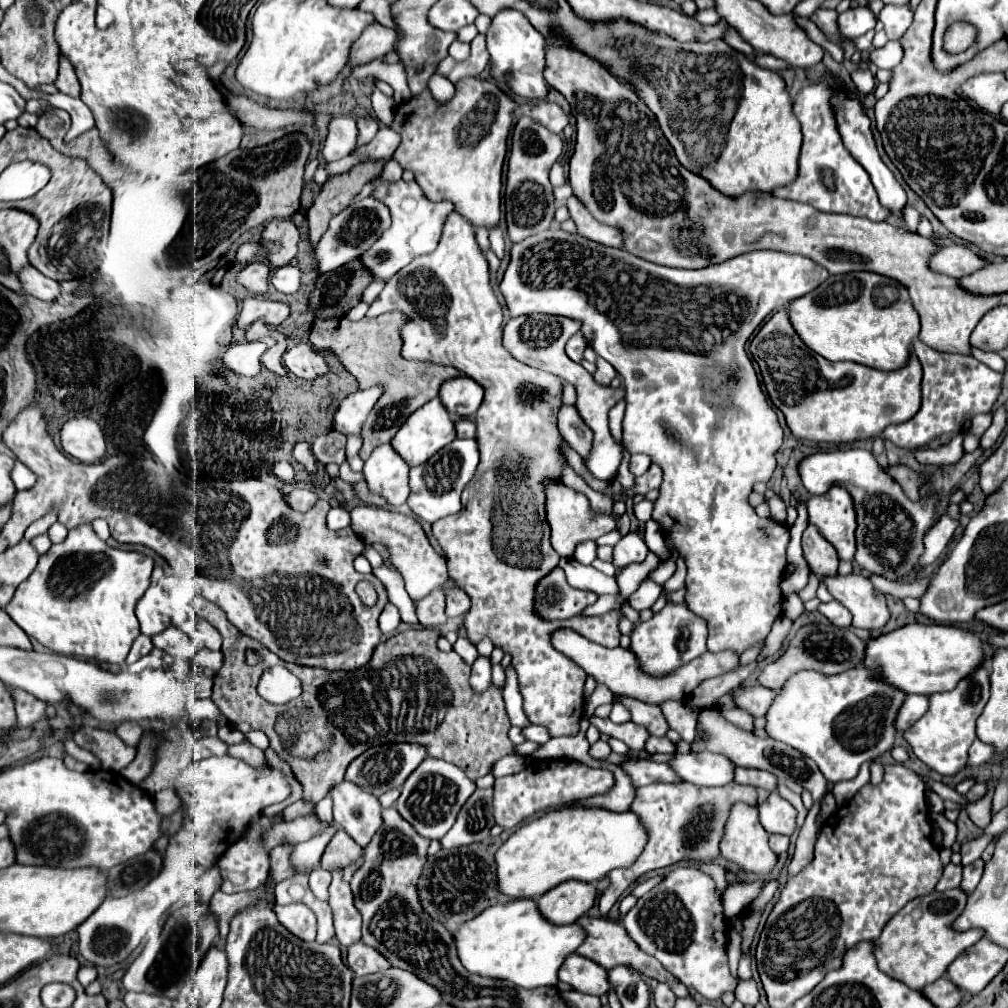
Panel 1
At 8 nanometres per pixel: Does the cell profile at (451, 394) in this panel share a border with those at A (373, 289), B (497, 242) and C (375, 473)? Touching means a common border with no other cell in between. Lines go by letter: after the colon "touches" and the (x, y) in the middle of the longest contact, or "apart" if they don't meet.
A: apart
B: apart
C: apart

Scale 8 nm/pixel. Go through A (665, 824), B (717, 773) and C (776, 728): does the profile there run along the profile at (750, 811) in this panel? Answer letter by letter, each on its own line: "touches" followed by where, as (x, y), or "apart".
A: touches (727, 819)
B: apart
C: apart

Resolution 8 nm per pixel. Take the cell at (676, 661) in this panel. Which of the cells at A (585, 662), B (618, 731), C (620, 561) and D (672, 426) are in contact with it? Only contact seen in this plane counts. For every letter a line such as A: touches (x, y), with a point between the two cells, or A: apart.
A: touches (690, 660)
B: apart
C: apart
D: touches (704, 619)

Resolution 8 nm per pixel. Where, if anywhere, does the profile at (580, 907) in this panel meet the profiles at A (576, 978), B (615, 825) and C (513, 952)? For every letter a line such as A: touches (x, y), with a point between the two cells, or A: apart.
A: apart
B: touches (563, 882)
C: touches (548, 920)

